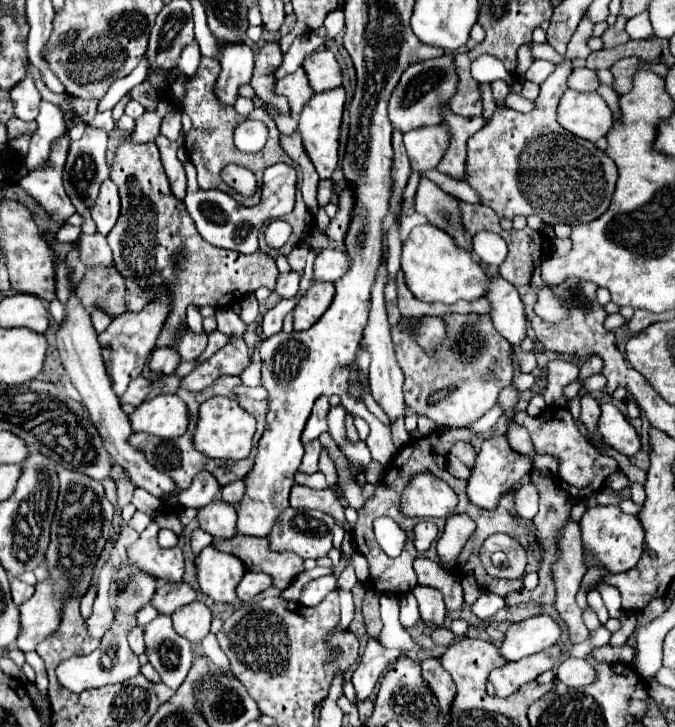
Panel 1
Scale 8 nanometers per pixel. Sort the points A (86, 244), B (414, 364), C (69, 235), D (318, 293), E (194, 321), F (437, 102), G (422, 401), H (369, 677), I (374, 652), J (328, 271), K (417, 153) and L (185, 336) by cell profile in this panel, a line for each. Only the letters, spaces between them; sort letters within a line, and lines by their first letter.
A
B G
C
D
E
F
H I
J
K
L

